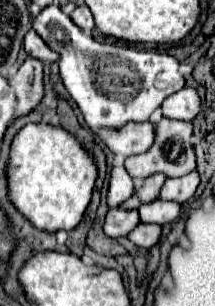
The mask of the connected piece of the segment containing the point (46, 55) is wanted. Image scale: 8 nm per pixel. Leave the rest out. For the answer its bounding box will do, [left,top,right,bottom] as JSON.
[23,30,59,62]

